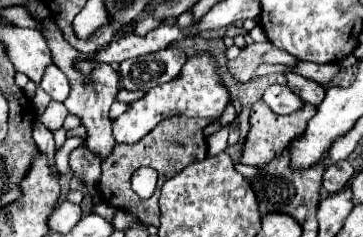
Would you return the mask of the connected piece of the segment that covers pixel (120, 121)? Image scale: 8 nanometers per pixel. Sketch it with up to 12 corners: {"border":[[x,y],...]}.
{"border":[[208,54],[112,122],[134,144],[168,114],[220,120],[230,94]]}

